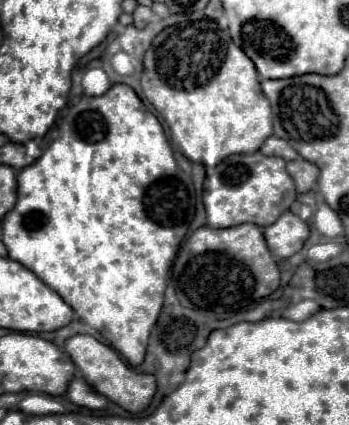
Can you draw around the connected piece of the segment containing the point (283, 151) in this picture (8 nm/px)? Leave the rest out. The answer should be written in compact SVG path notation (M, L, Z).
M269 136L263 146L261 146L261 152L265 156L279 156L283 160L295 160L299 154L287 144L287 140L283 138L277 138L277 136Z

